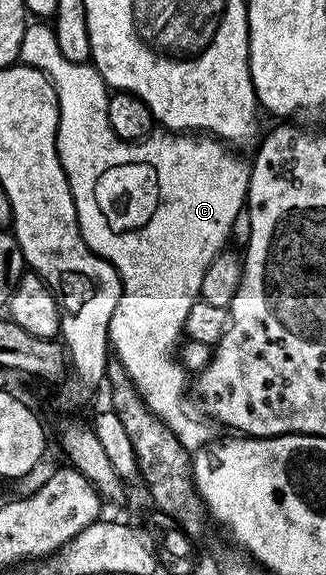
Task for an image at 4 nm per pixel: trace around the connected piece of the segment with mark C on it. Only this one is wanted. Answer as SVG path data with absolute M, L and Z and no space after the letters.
M40 20L33 23L33 26L32 23L25 25L19 61L41 70L56 89L60 109L56 151L74 196L80 231L88 247L118 272L124 289L118 308L114 308L114 316L110 316L108 340L111 353L132 378L134 388L148 406L148 411L166 423L185 450L195 452L209 441L209 423L195 413L192 415L184 403L186 371L180 364L178 343L184 334L186 316L200 298L202 276L206 276L206 268L210 268L216 255L225 249L224 241L236 217L239 214L241 217L245 209L249 163L243 162L235 149L211 136L193 136L188 132L153 132L139 142L128 142L118 137L114 128L110 128L108 119L110 87L104 83L95 66L91 61L66 60L58 48L55 29Z

